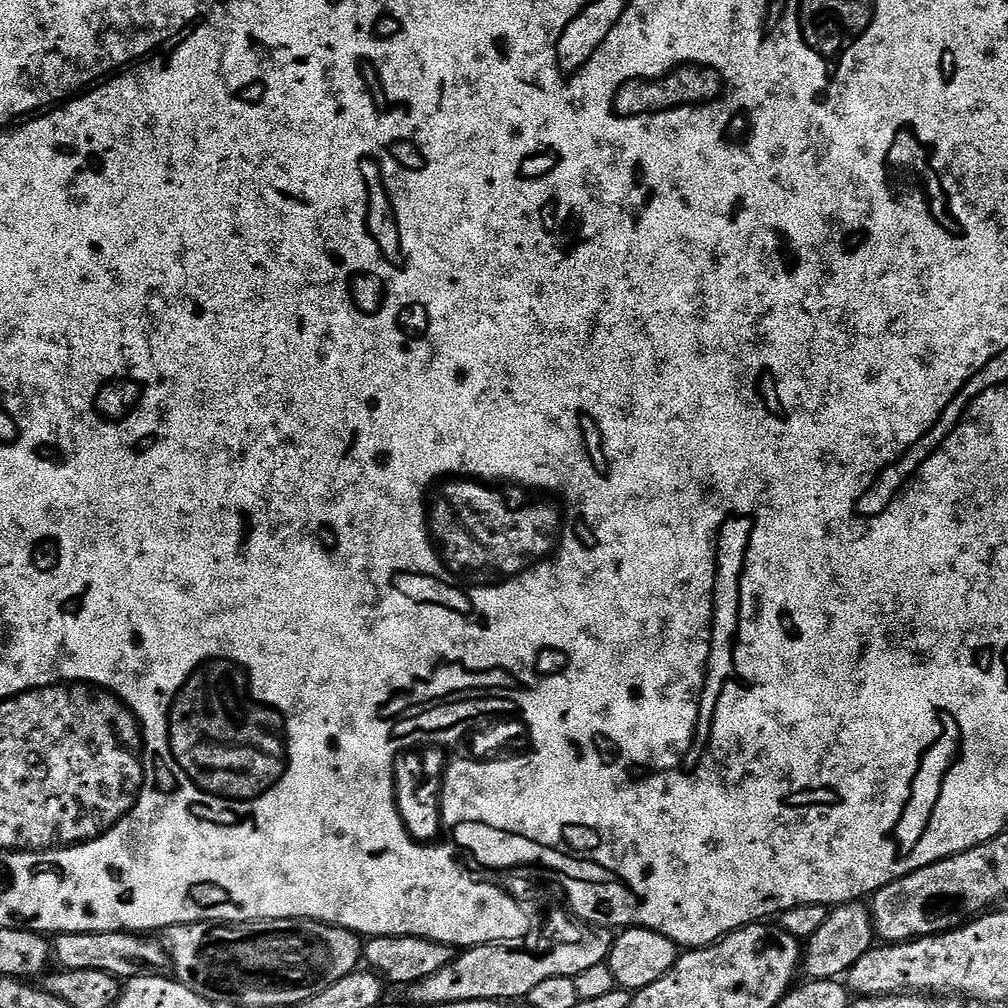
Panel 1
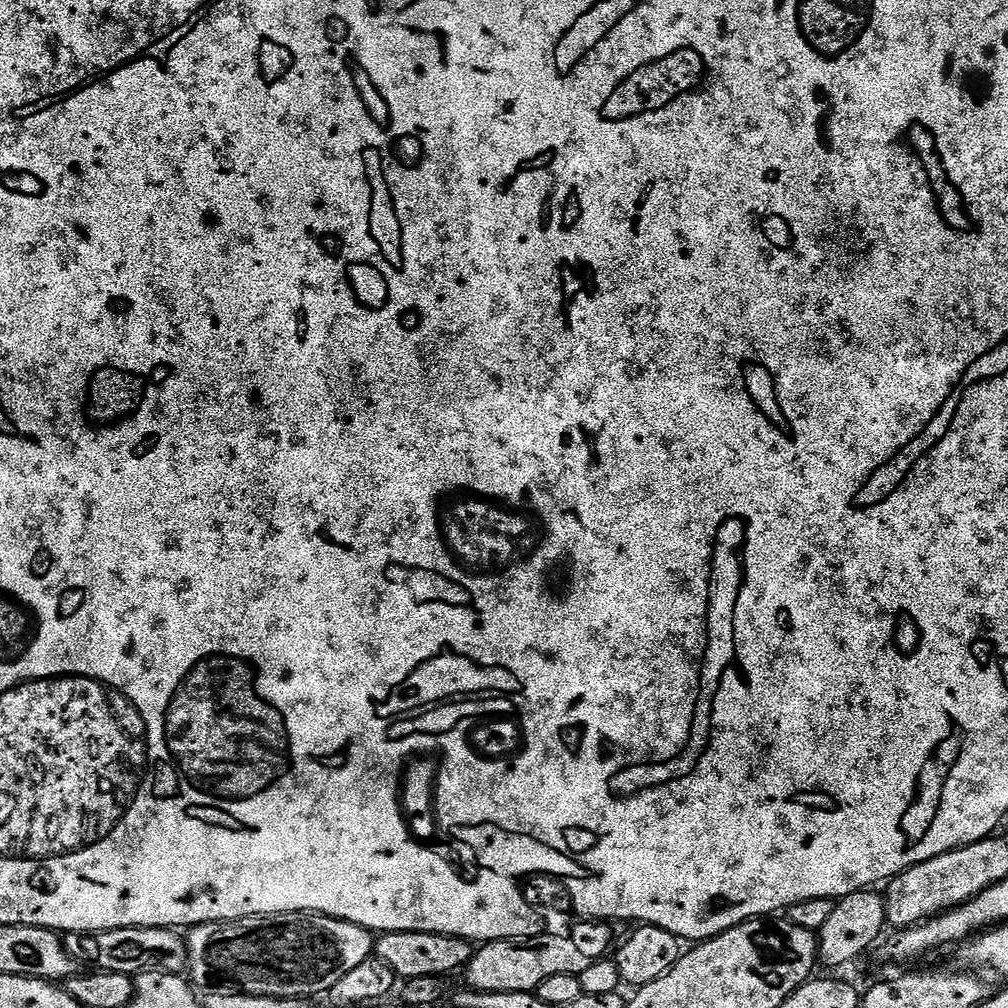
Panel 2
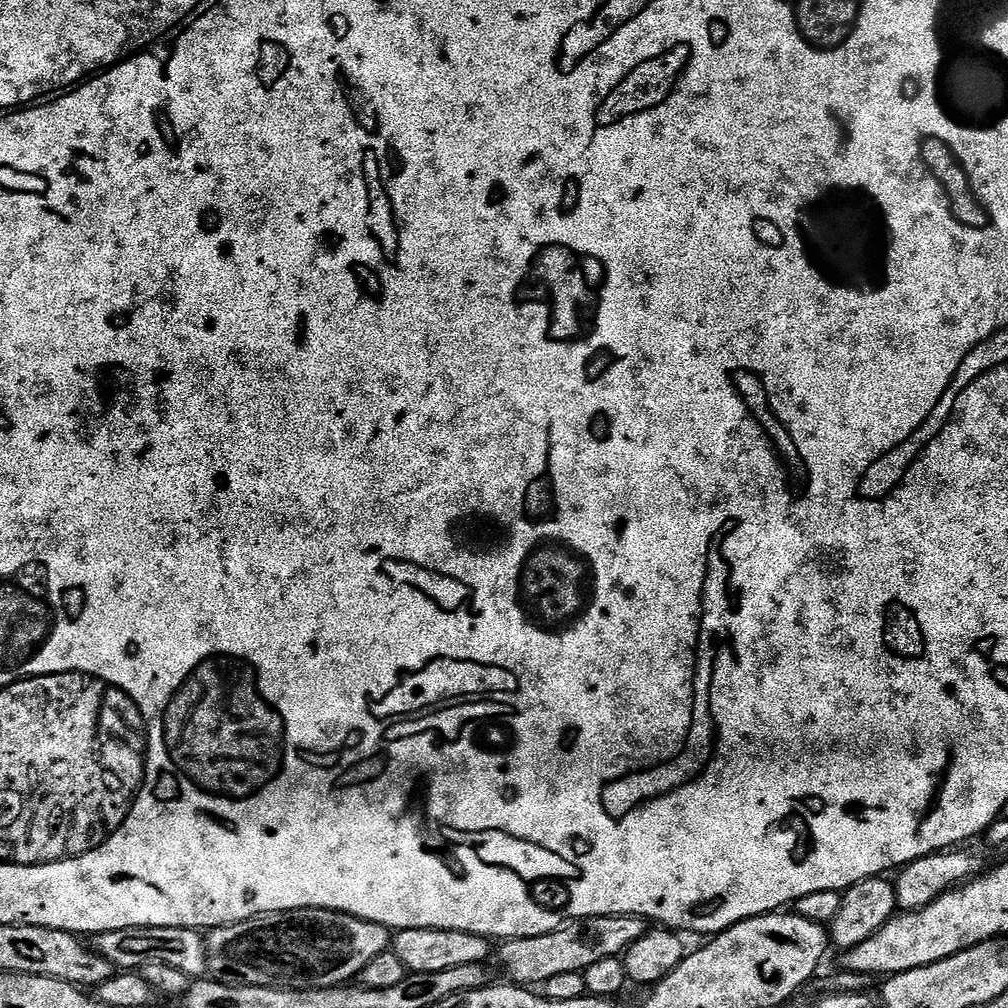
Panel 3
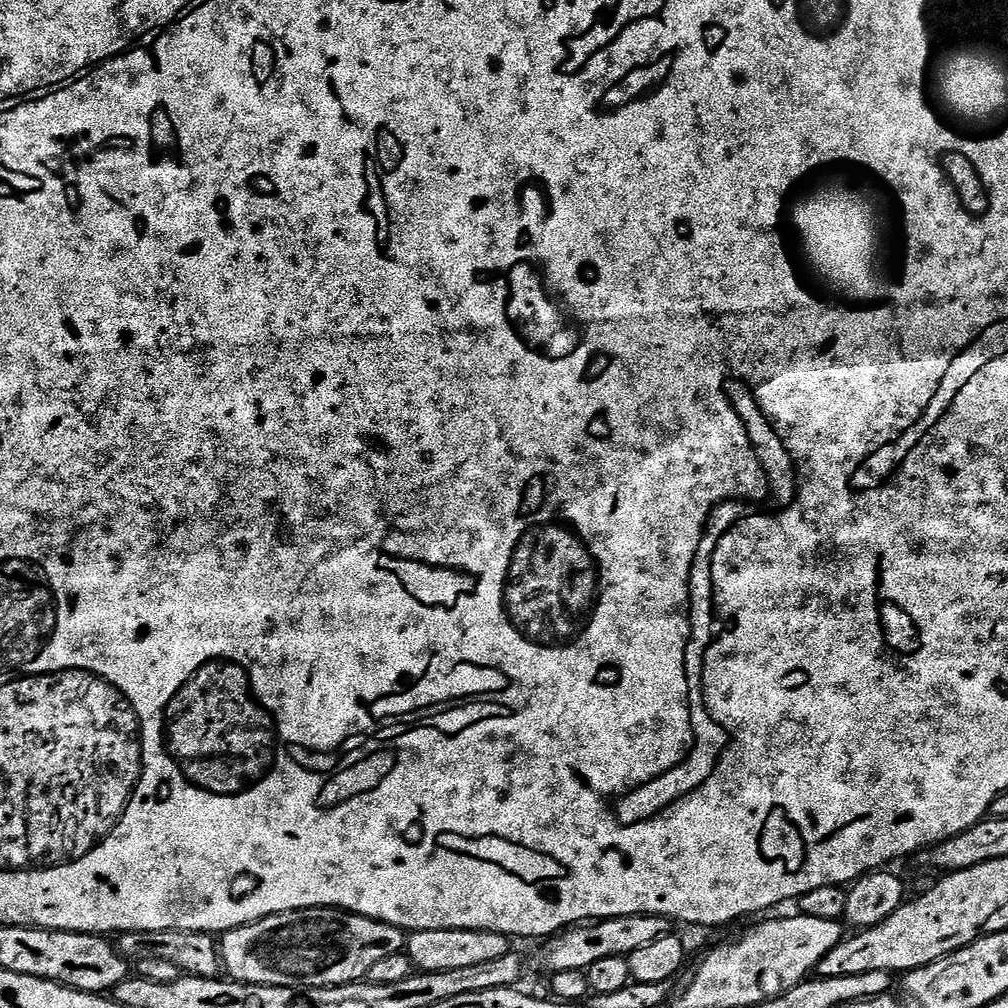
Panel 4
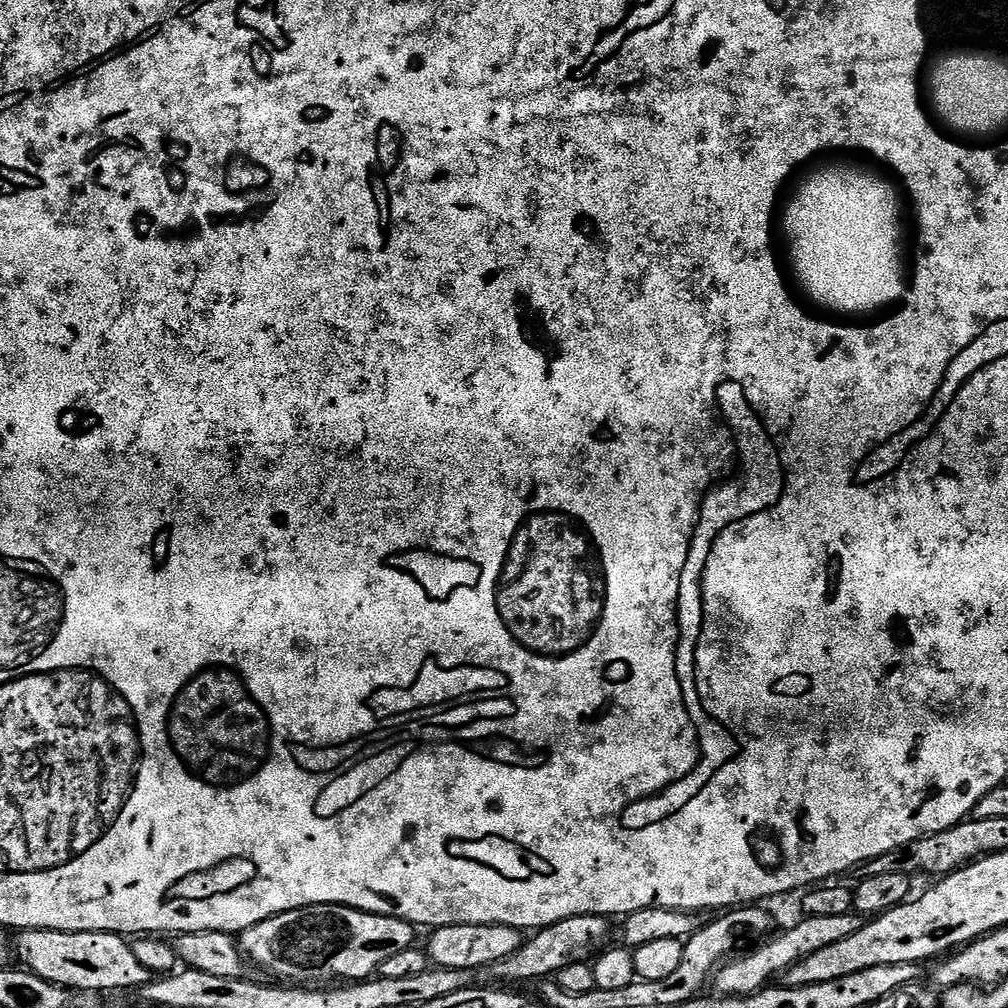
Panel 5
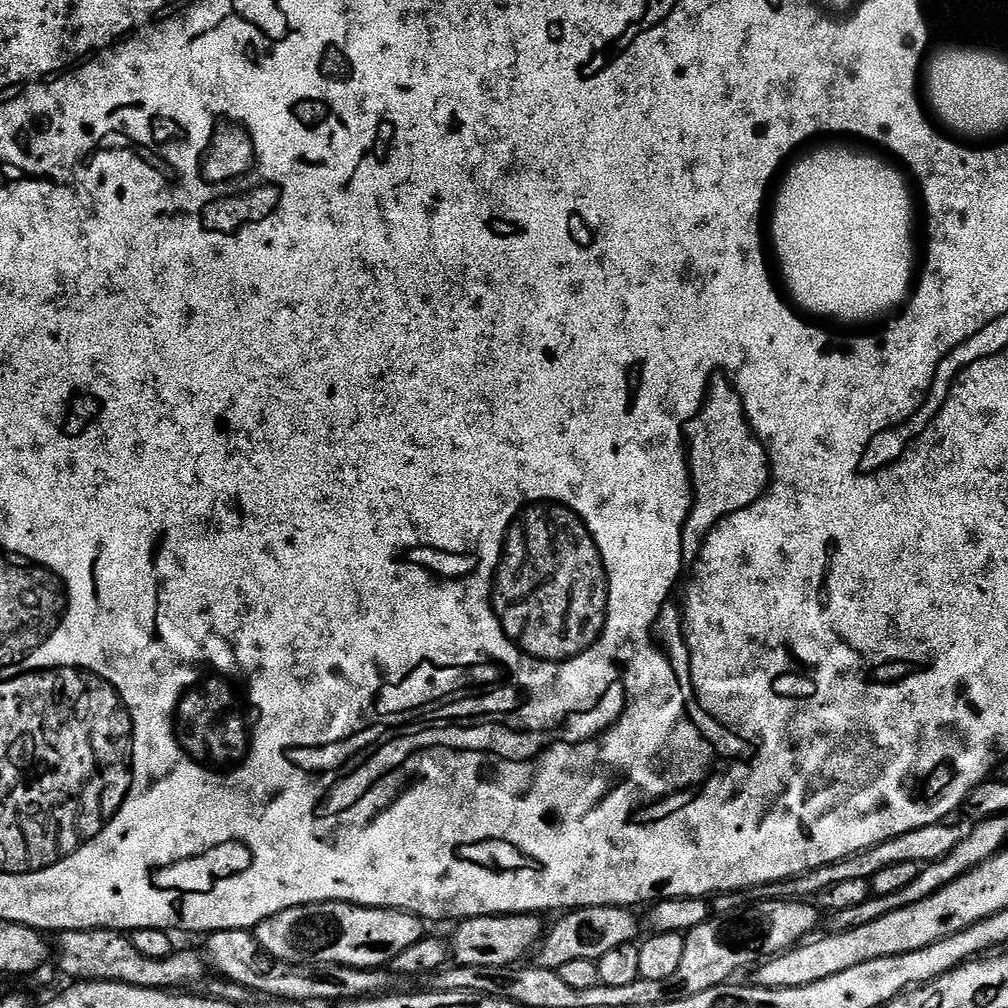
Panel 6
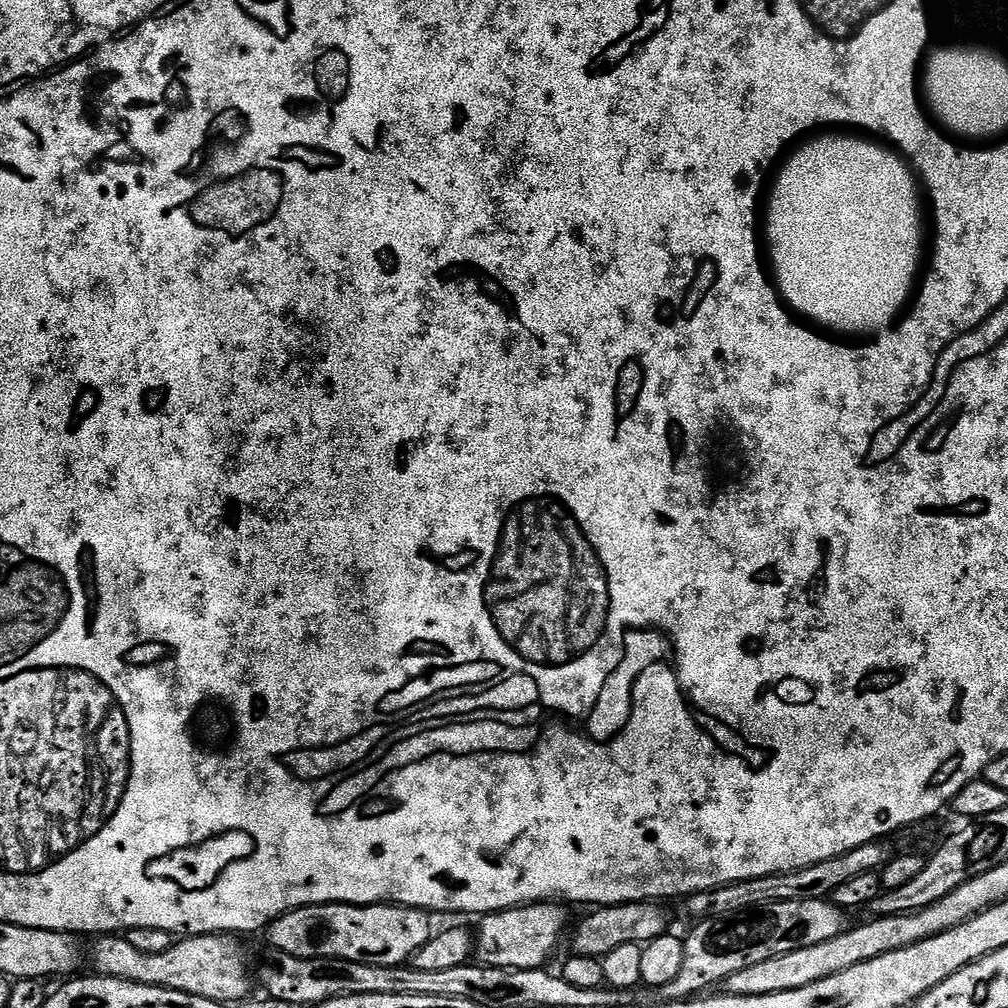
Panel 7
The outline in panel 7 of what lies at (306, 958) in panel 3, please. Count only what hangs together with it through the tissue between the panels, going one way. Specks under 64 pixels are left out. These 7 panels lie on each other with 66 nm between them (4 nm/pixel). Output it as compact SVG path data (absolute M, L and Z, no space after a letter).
M311 904L309 908L296 908L276 917L266 929L271 947L294 958L342 958L374 966L407 965L416 952L426 946L434 935L429 913L423 908L402 908L398 904Z

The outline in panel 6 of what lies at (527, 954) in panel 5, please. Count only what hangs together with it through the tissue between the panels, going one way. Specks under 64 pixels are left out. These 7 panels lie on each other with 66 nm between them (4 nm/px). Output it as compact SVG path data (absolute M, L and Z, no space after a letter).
M594 906L593 908L573 908L559 917L556 925L545 931L538 947L535 949L535 967L560 969L566 962L575 962L586 958L598 961L602 954L633 943L642 932L642 924L636 921L632 908L615 908L614 906Z

